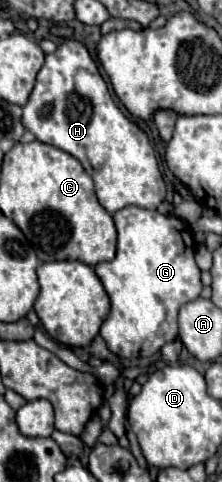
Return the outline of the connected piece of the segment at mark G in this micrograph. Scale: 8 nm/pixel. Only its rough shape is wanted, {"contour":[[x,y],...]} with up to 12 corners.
{"contour":[[116,211],[116,257],[96,265],[112,303],[100,337],[150,357],[198,299],[186,221]]}

